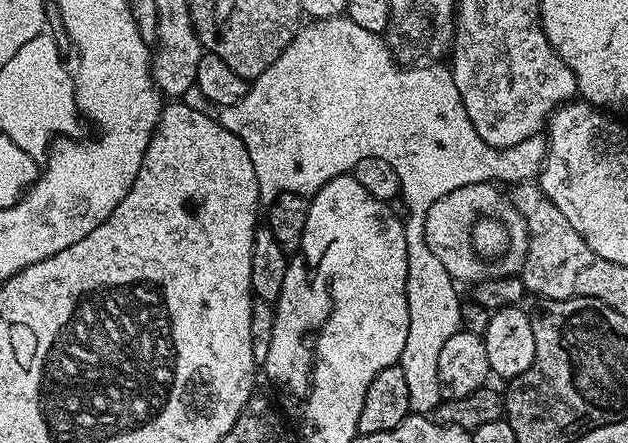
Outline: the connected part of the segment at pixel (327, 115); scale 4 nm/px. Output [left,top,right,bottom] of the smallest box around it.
[241,17,547,416]

